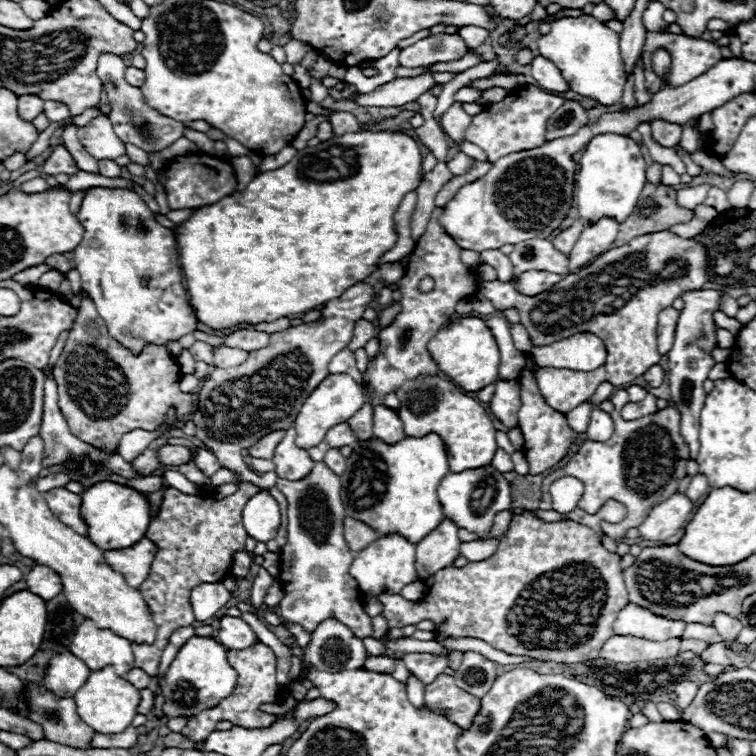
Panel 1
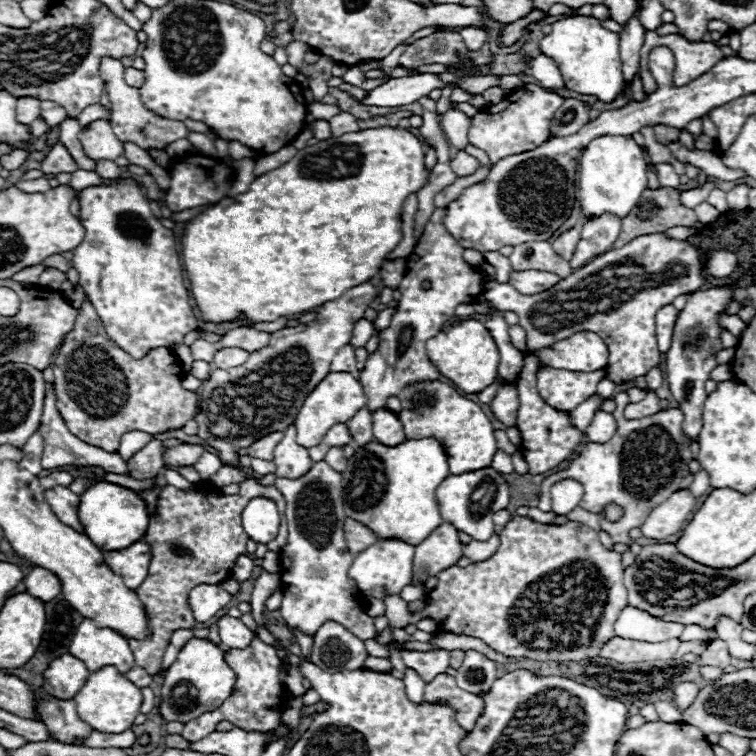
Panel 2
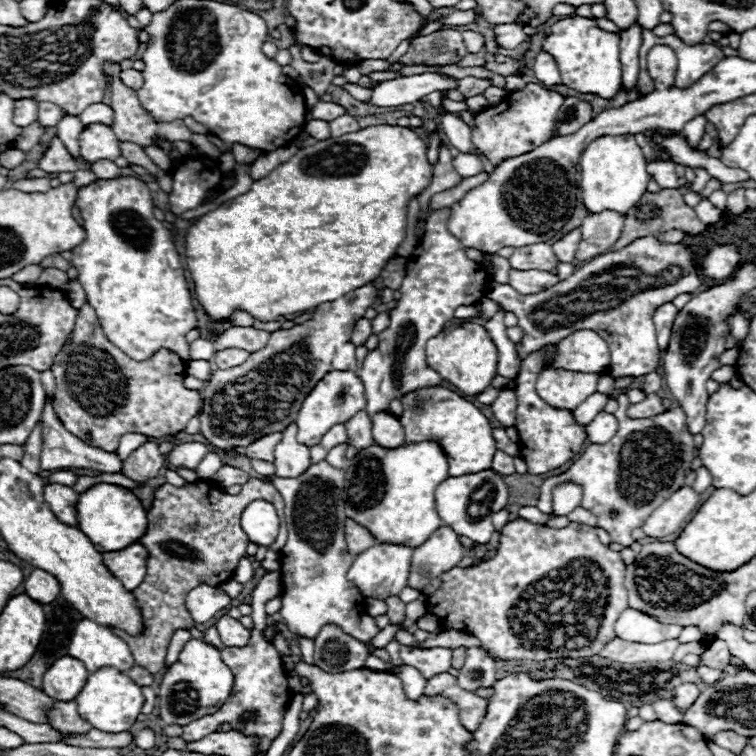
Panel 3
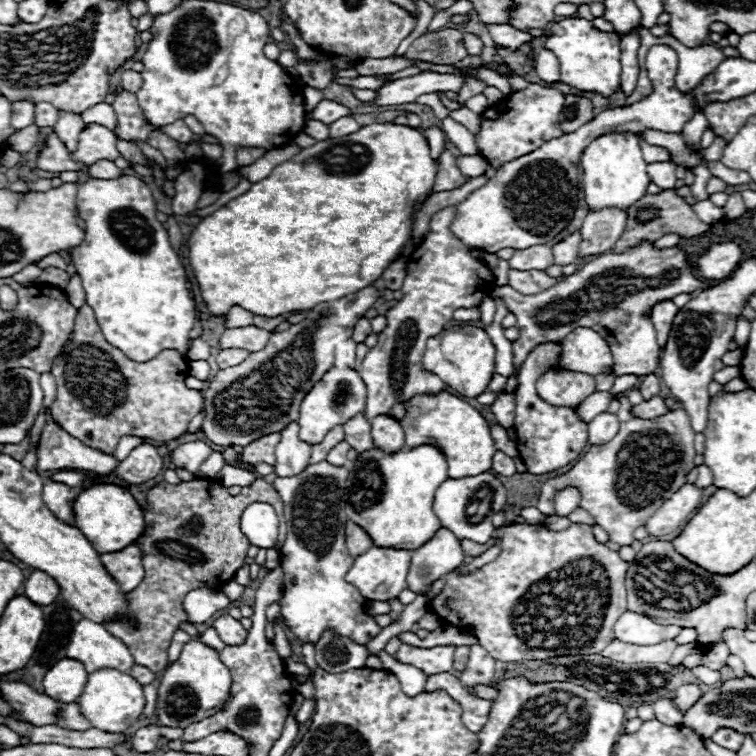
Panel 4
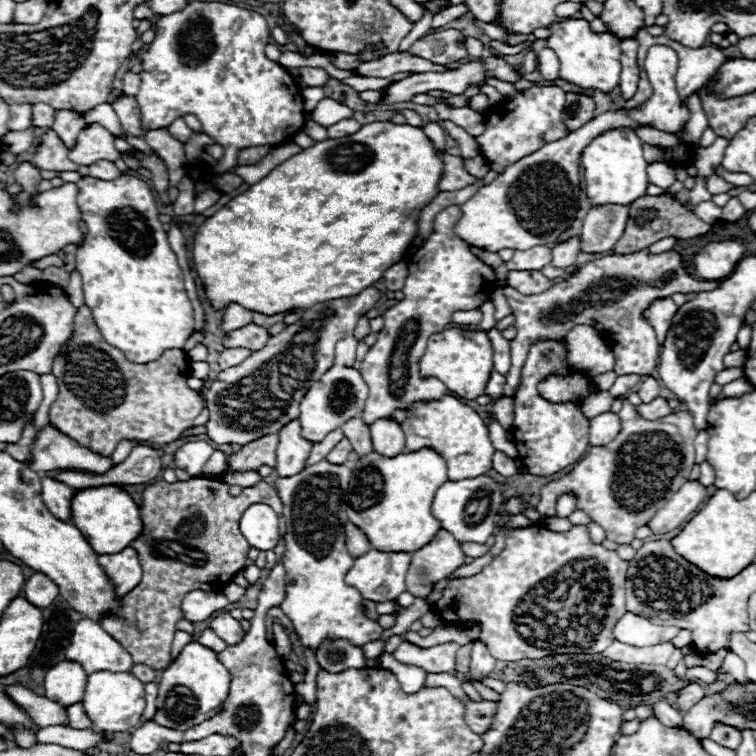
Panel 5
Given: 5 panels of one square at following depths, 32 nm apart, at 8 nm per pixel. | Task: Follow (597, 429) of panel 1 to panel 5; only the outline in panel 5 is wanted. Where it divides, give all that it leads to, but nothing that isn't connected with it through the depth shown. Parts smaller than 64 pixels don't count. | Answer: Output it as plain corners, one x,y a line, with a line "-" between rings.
604,412
590,420
590,446
604,446
616,438
620,432
618,414

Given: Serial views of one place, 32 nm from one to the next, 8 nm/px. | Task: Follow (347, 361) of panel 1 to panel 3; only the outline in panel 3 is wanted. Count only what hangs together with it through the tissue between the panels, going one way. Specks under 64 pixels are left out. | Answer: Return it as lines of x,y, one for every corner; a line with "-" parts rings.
352,342
342,344
342,346
336,350
336,356
334,356
332,368
334,368
334,370
358,370
354,350
356,350
356,346
354,346

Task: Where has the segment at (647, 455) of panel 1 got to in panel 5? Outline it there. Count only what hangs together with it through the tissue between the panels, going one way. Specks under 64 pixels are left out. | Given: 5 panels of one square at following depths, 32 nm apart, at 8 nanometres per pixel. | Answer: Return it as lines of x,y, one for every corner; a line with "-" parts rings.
624,396
620,400
620,432
614,442
590,448
566,476
548,482
540,492
536,508
544,516
554,516
556,498
562,492
574,490
578,494
576,508
584,510
600,524
606,530
608,540
630,544
636,528
644,526
688,480
694,466
694,438
698,430
688,412
672,412
660,420
644,420

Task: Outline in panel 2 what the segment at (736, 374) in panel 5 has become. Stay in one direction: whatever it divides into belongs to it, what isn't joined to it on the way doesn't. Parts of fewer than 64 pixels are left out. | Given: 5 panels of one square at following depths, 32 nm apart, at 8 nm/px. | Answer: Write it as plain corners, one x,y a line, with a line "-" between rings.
718,364
710,374
710,380
714,380
714,382
722,382
722,380
730,380
730,378
734,378
734,374
728,364

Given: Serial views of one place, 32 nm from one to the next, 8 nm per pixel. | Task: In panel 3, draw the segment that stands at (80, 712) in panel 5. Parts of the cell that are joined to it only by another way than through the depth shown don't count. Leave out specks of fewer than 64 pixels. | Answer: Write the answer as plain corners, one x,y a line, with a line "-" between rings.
54,700
54,706
46,712
48,724
54,726
54,730
62,730
62,734
86,734
86,730
92,730
92,726
80,718
76,702
62,702

